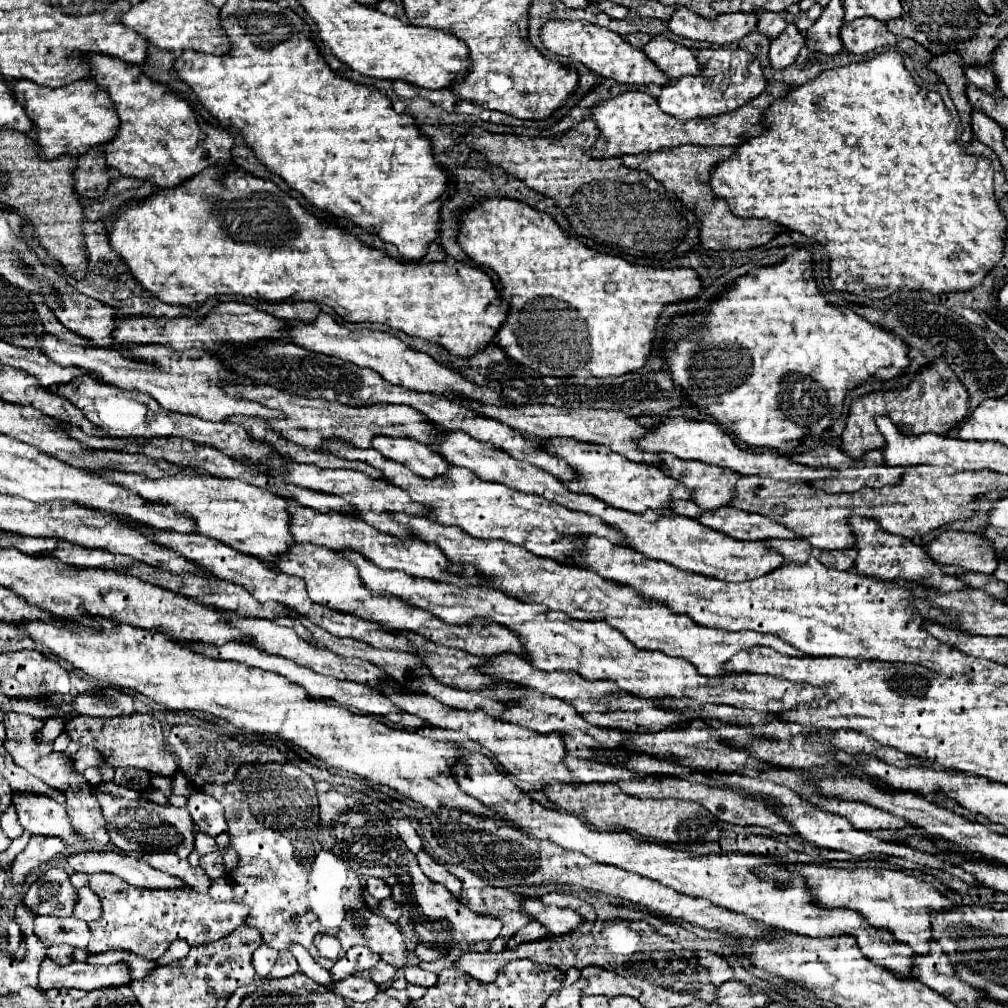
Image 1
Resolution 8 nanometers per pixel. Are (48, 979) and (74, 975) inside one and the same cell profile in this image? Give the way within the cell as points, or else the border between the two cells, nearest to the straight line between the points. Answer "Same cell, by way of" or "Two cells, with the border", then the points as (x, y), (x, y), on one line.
Same cell, by way of (62, 975)

